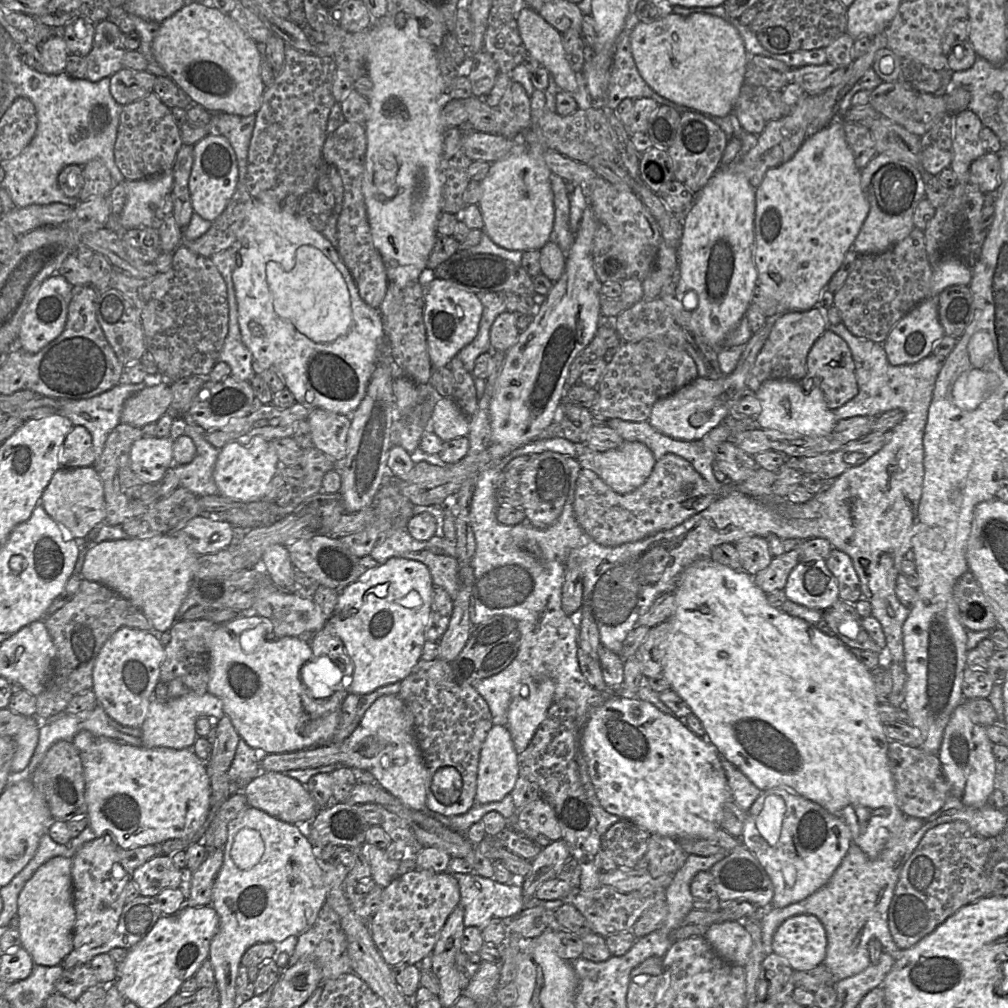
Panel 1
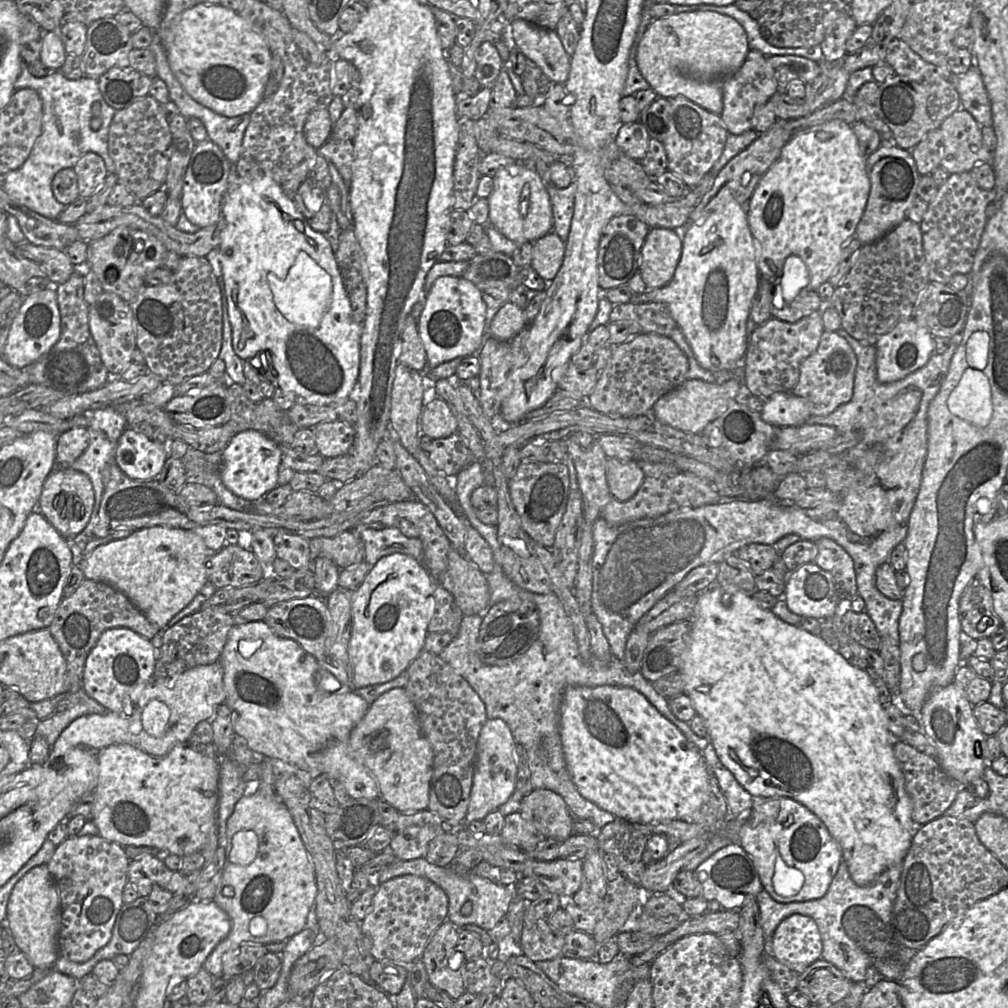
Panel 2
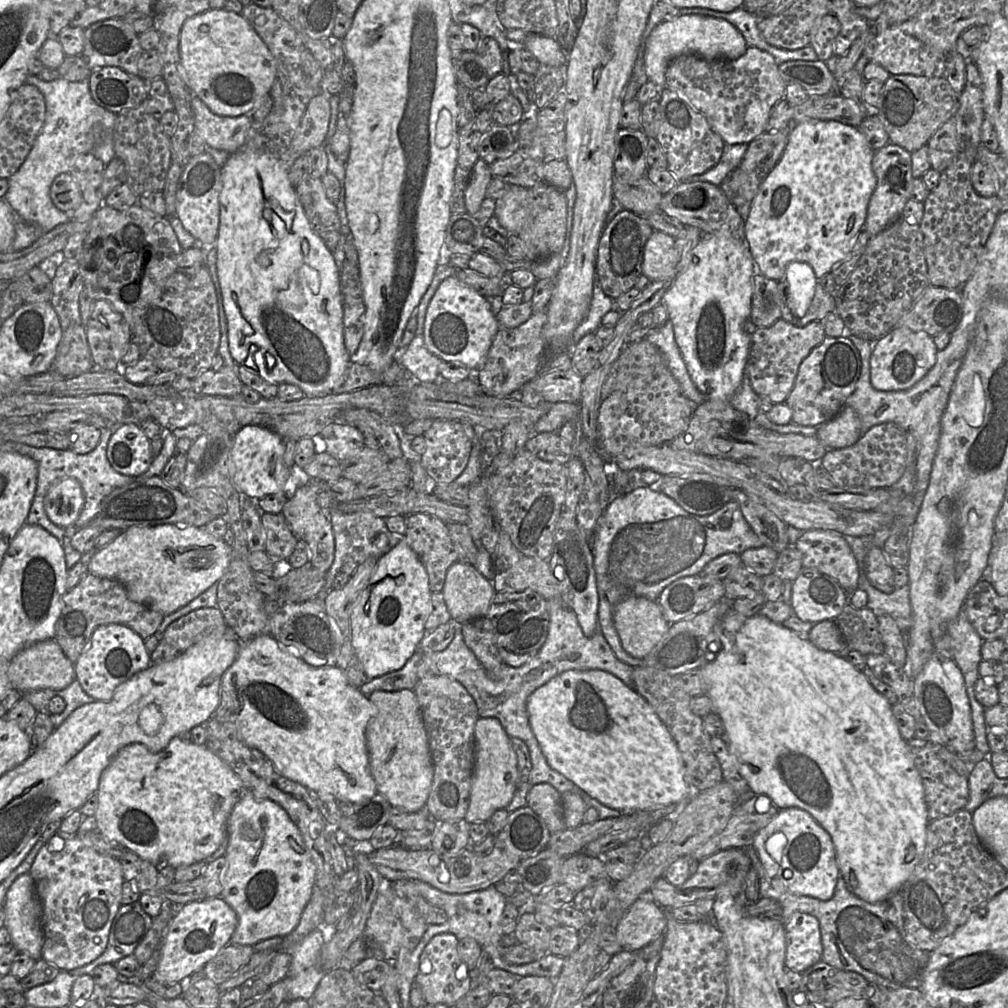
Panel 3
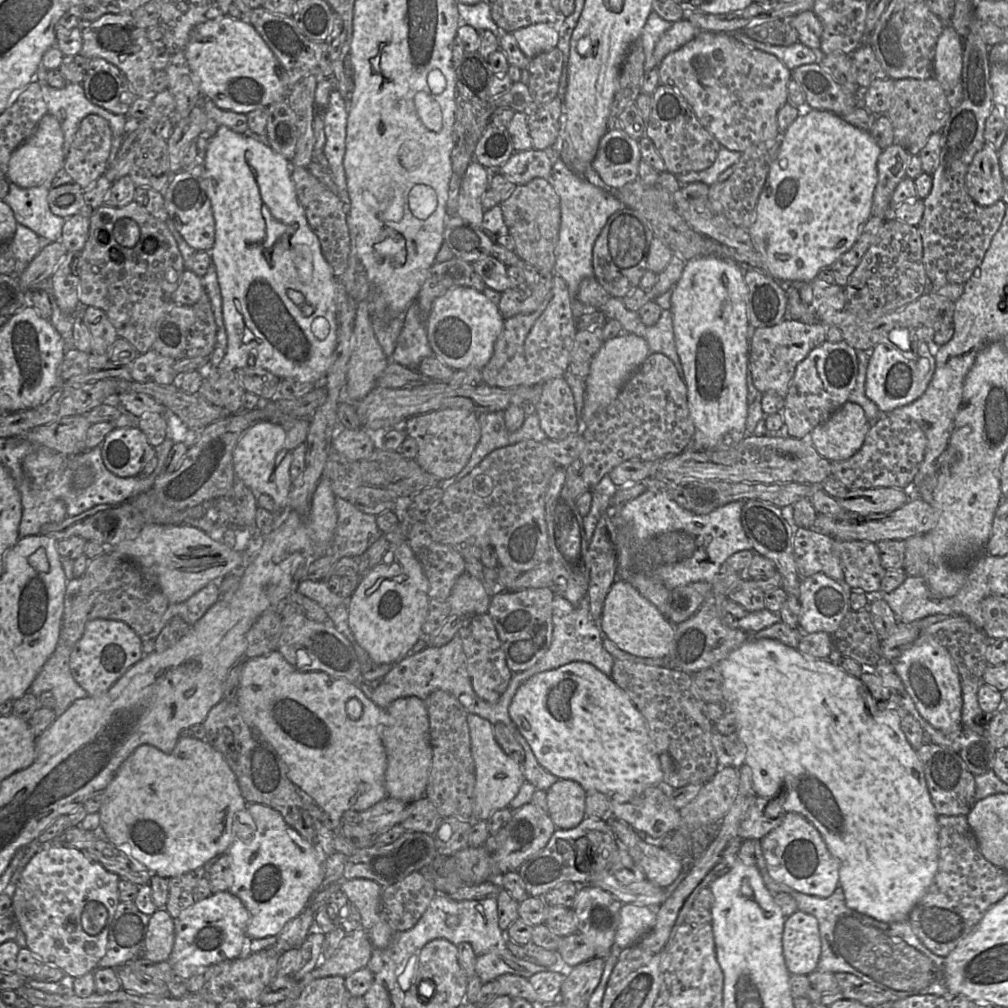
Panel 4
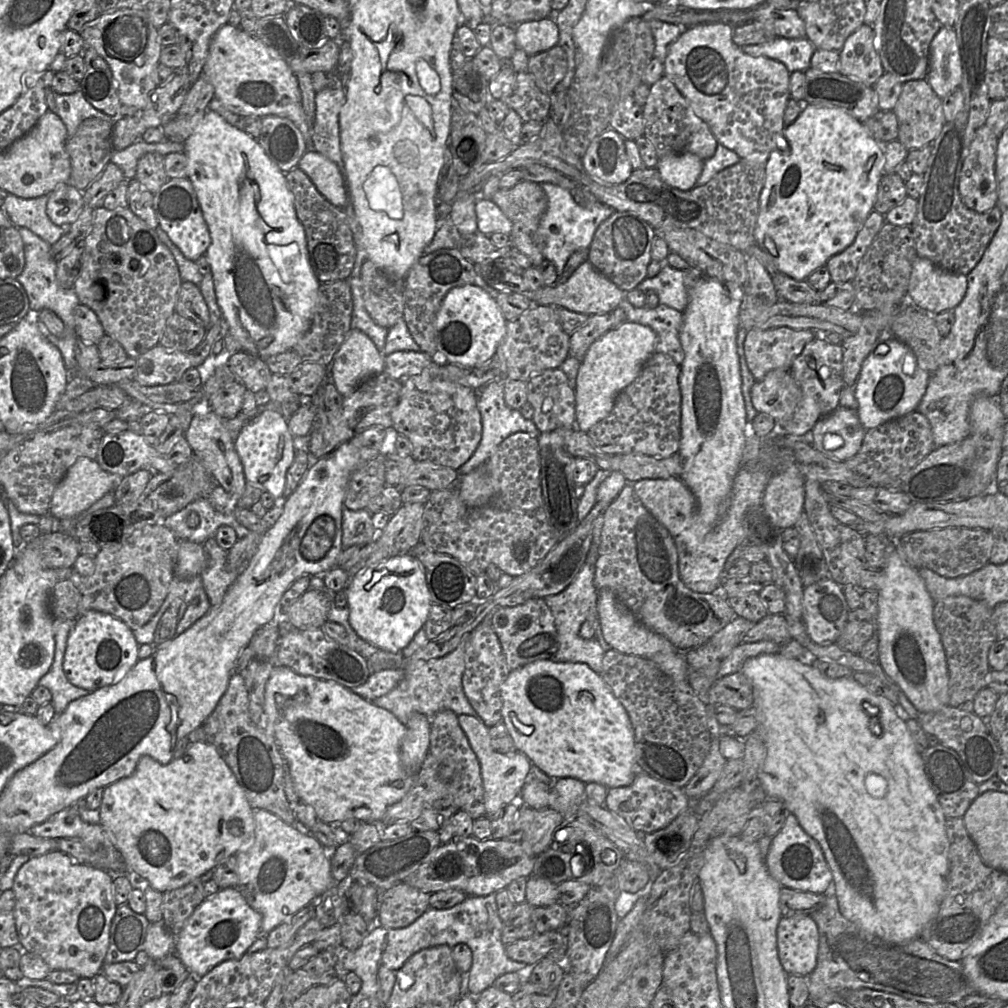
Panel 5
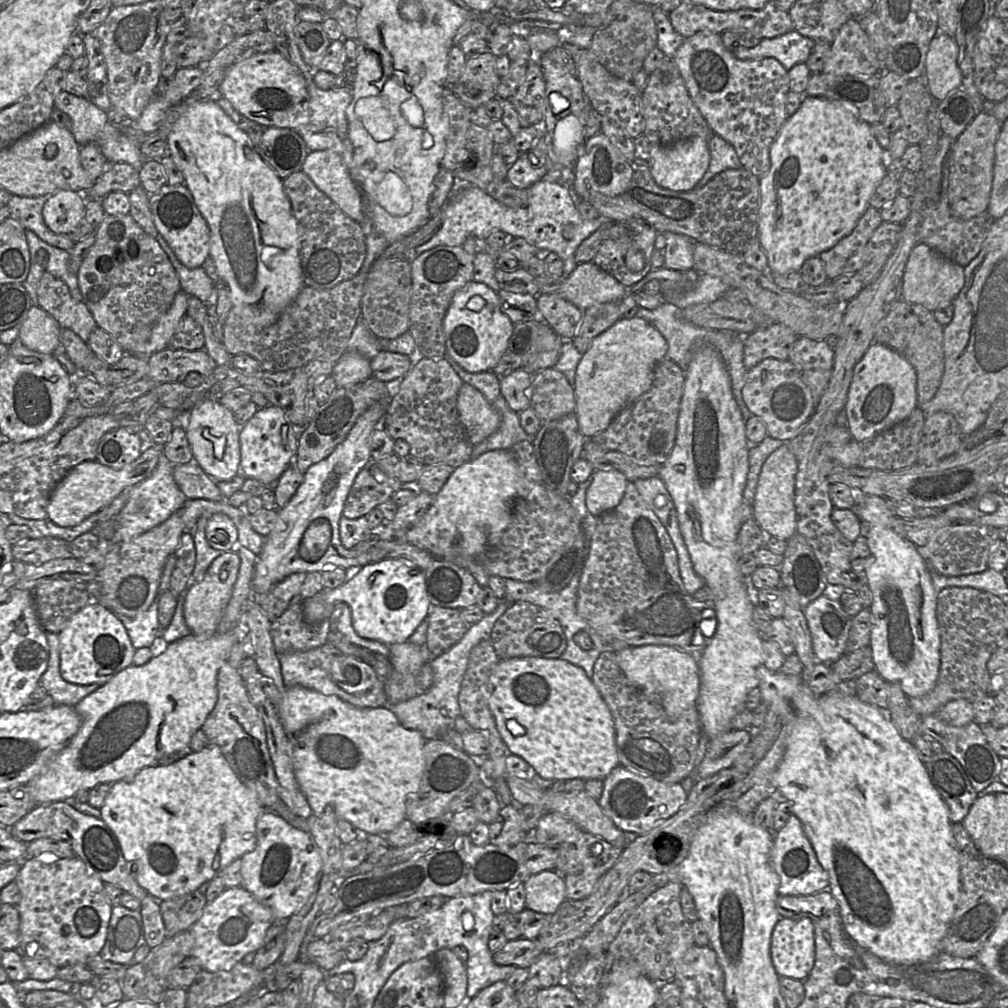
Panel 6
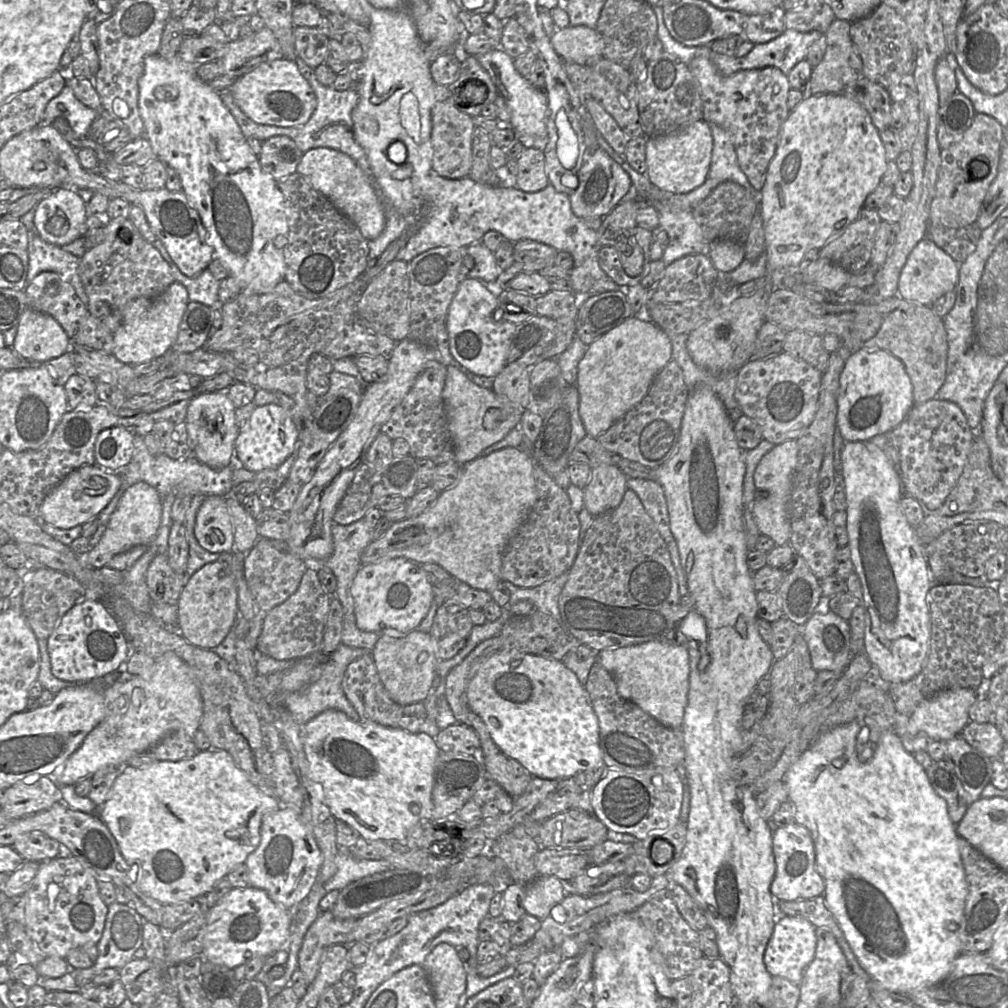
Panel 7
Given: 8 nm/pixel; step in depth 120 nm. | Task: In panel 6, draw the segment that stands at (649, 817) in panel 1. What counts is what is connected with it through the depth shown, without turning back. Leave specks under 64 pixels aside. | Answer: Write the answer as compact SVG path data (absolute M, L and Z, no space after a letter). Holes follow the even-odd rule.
M520 657L501 659L494 668L488 681L488 704L495 718L497 729L504 743L514 755L523 758L538 775L547 780L571 780L571 779L599 779L604 781L611 771L619 766L619 758L616 748L616 731L612 713L585 671L566 660L560 658L546 659L541 657Z

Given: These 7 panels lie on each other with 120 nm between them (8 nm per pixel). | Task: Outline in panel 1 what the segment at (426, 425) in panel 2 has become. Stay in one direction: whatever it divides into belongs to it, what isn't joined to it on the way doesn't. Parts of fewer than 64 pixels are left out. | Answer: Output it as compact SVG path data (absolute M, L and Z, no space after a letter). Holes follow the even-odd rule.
M439 398L432 406L428 421L429 430L443 442L465 437L469 433L469 417L451 398Z

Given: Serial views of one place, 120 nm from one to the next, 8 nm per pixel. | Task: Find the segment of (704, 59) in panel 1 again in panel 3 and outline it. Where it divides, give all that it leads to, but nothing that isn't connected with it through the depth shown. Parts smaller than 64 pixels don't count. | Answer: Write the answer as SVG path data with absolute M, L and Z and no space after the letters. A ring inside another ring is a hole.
M682 15L671 21L662 21L650 33L644 53L645 72L648 80L662 90L666 88L665 72L669 63L681 54L692 53L706 60L735 60L741 57L747 48L744 36L730 22L711 16Z

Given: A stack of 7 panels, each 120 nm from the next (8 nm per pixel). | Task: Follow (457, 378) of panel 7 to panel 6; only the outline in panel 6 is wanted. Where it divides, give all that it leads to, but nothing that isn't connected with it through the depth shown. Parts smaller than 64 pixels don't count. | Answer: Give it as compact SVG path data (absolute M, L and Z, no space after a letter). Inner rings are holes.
M463 383L459 390L457 409L469 441L474 446L500 426L499 413L478 389L468 383Z

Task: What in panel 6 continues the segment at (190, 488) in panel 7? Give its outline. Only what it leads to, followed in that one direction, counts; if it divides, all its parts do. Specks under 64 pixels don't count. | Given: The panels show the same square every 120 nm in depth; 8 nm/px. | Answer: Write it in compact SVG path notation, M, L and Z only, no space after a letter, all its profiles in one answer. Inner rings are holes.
M162 454L151 475L128 489L127 502L122 510L112 517L116 519L118 529L108 543L129 541L163 523L171 514L182 507L187 498L173 478L174 467L175 465Z

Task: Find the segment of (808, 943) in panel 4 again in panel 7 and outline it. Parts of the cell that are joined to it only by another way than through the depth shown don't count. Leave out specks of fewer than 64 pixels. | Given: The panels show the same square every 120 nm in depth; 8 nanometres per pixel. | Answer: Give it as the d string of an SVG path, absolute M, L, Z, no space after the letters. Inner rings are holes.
M778 916L764 953L764 964L771 976L783 977L800 986L804 972L816 952L816 927L803 917Z

